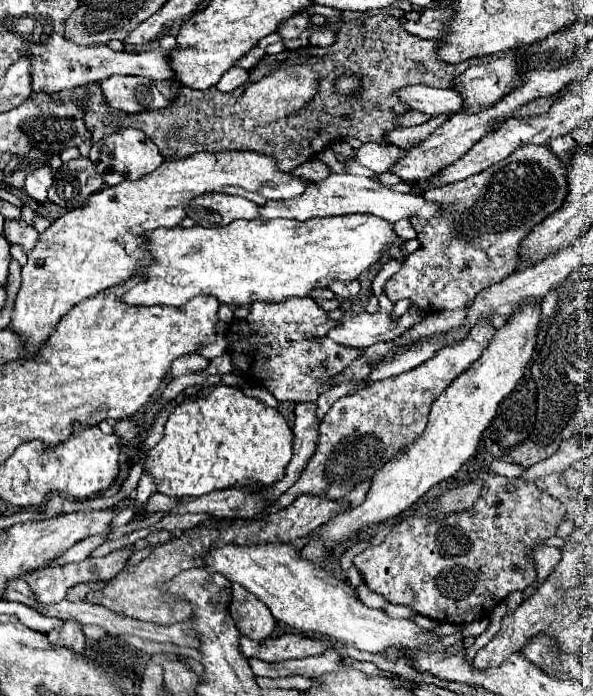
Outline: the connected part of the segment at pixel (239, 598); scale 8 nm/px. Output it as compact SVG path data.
M238 583L232 585L232 603L230 615L238 627L238 631L254 641L266 641L276 627L276 619L270 609L258 601L252 593L248 593Z

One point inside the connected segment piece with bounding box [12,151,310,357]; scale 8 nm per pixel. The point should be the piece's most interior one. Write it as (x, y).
(102, 244)

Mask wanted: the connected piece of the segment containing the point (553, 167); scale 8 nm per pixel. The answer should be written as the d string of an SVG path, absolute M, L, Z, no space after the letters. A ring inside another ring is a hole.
M526 145L478 175L426 189L426 199L430 197L442 205L450 203L454 209L430 219L424 227L420 219L412 217L410 223L418 231L422 247L410 253L400 271L384 285L388 299L394 303L412 299L412 305L426 311L464 309L482 289L514 273L526 235L532 233L534 225L562 207L568 189L566 173L566 165L550 147Z

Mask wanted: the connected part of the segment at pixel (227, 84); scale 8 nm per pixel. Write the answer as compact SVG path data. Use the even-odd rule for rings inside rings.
M236 67L236 69L230 69L230 73L226 73L216 87L222 89L222 91L234 91L240 85L244 85L248 79L250 79L250 71L242 69L242 67Z

